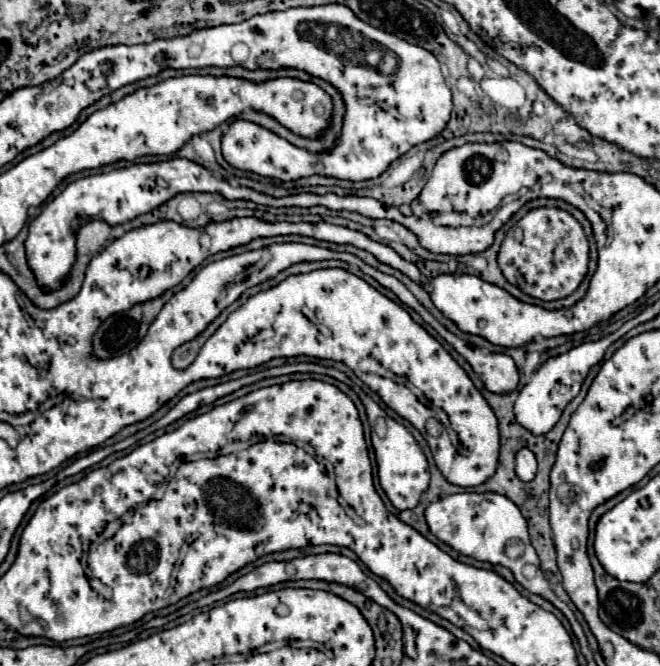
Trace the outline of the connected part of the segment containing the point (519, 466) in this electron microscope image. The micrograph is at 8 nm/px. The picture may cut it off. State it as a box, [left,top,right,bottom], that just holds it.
[516,448,536,482]

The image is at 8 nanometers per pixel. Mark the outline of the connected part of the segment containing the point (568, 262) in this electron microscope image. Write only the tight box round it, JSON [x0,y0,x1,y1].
[498,208,589,300]

